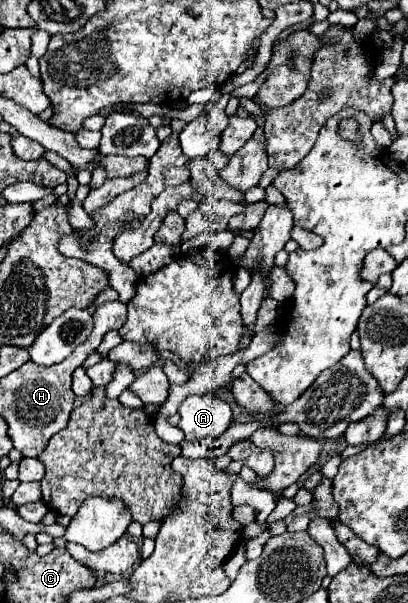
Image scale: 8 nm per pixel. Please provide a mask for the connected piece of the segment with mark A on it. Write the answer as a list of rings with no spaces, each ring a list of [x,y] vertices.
[[[189,395],[179,407],[179,429],[187,441],[217,439],[231,425],[231,407],[217,395]]]

